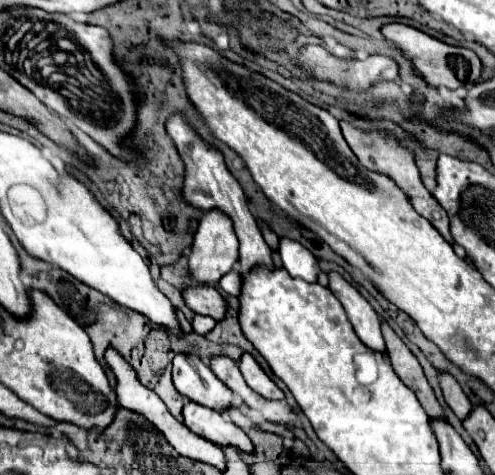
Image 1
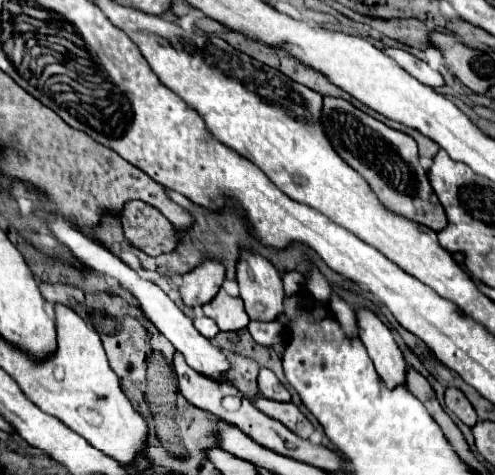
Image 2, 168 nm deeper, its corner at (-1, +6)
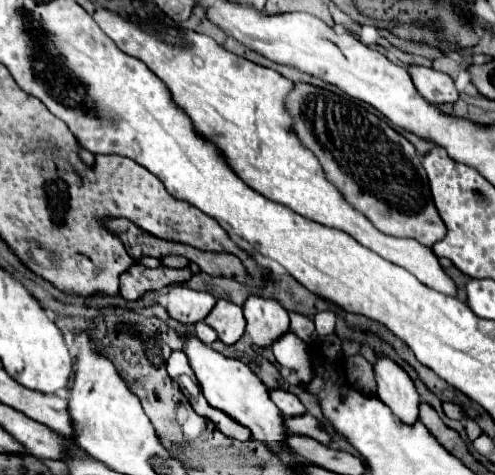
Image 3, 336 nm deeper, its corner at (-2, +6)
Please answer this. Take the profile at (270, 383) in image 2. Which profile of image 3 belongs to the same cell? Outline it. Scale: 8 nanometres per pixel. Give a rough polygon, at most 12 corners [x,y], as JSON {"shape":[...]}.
{"shape":[[271,390],[271,400],[287,416],[305,414],[299,398],[285,390]]}

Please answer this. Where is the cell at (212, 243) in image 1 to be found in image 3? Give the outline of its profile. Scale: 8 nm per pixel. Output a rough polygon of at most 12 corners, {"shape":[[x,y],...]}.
{"shape":[[183,286],[169,290],[169,318],[189,326],[215,306],[215,298]]}

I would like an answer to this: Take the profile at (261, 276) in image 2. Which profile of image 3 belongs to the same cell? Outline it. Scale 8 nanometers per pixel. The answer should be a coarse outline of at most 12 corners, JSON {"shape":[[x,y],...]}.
{"shape":[[251,296],[245,332],[269,348],[289,330],[289,314],[277,300]]}

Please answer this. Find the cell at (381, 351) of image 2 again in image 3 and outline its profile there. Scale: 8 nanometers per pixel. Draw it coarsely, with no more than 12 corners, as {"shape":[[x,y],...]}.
{"shape":[[375,362],[377,398],[403,424],[419,420],[421,398],[407,372]]}

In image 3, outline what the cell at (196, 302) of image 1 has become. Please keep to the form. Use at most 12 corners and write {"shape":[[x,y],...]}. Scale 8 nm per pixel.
{"shape":[[219,300],[205,322],[223,344],[245,334],[243,310]]}

